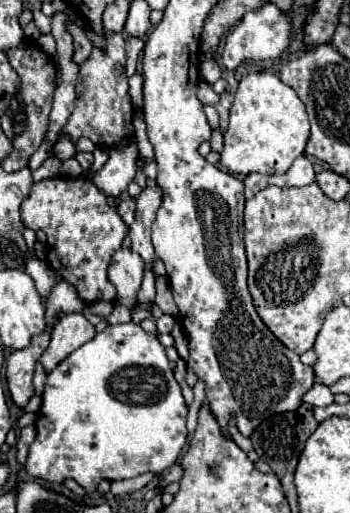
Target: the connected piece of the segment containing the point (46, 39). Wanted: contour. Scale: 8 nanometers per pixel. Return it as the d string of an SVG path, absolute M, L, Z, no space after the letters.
M41 34L41 36L37 38L37 44L39 44L39 48L41 48L45 54L49 54L49 56L55 54L55 38L53 38L51 34Z

